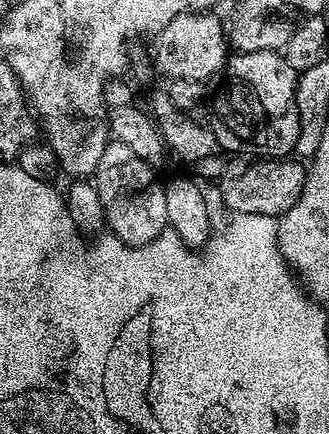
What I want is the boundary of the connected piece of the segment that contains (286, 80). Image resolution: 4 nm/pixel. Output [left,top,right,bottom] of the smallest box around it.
[211,49,301,158]

